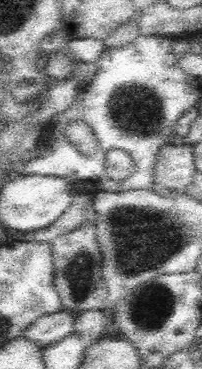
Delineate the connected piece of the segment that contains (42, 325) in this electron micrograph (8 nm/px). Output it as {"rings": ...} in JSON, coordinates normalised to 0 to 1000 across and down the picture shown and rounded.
{"rings":[[[282,846],[168,867],[109,913],[218,943],[366,905],[371,856],[337,846]]]}

